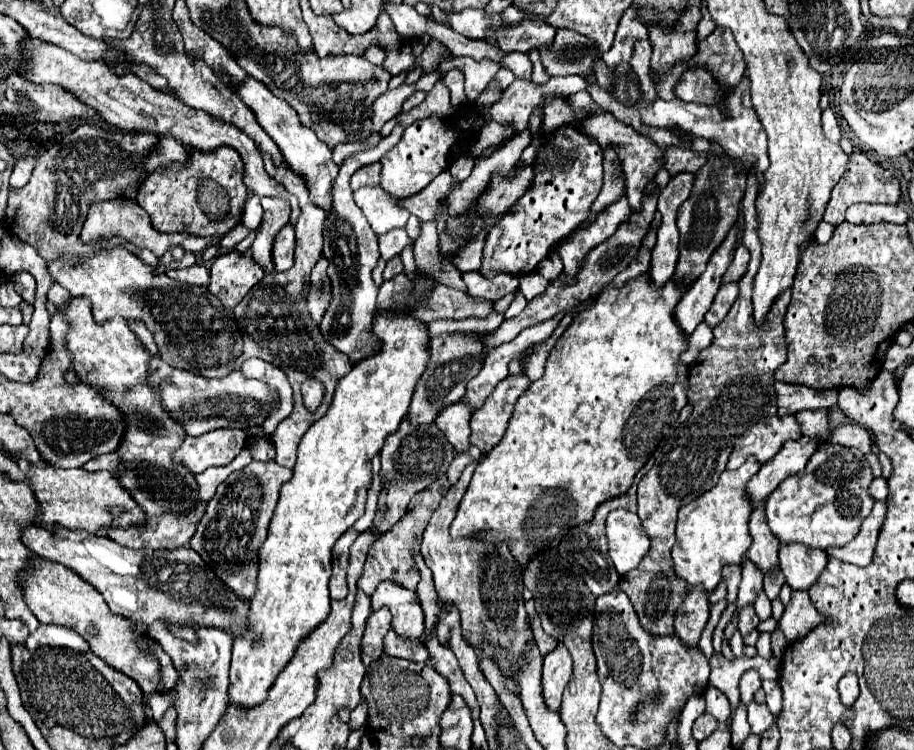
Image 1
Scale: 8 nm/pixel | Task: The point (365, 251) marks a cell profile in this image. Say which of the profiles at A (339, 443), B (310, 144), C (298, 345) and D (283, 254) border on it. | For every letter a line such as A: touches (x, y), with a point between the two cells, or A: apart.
A: touches (374, 337)
B: touches (331, 191)
C: touches (333, 345)
D: apart

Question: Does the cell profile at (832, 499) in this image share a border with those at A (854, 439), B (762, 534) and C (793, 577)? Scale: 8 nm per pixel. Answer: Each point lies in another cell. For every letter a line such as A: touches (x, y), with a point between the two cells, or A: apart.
A: touches (847, 445)
B: touches (768, 524)
C: touches (805, 545)

